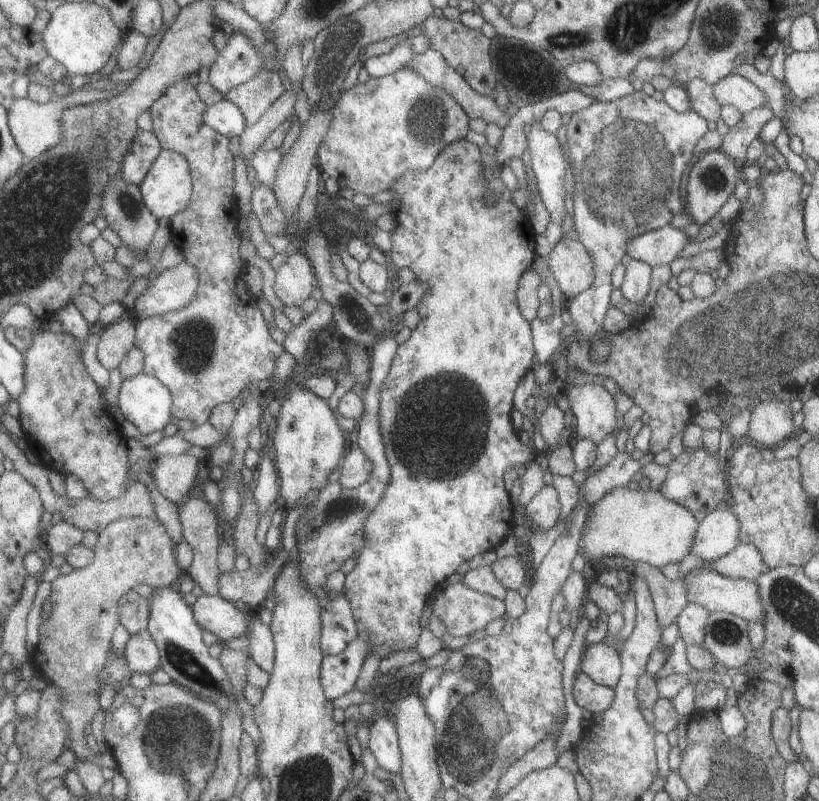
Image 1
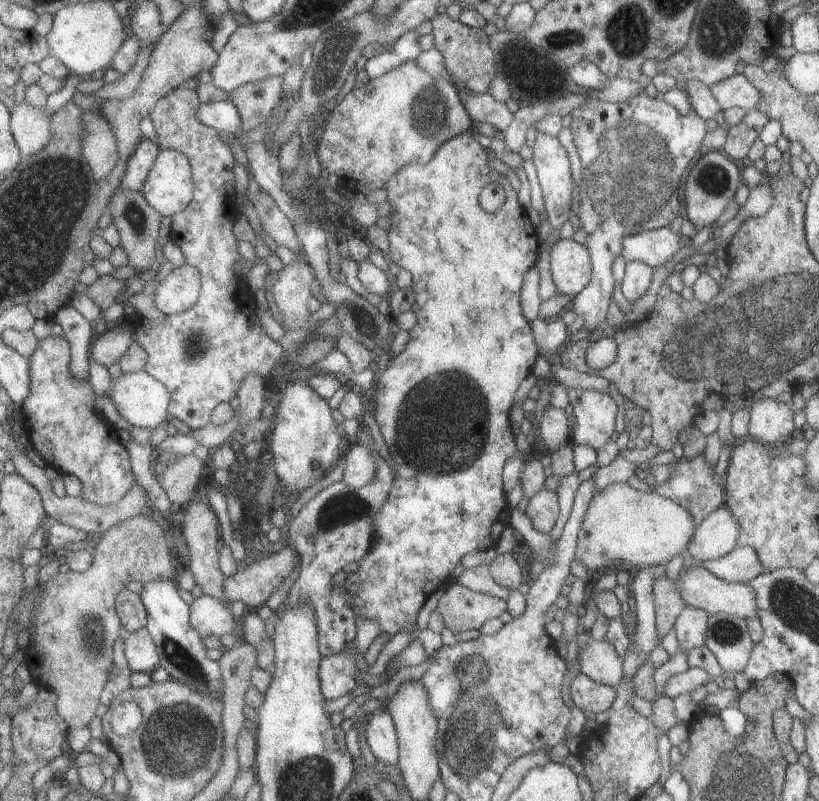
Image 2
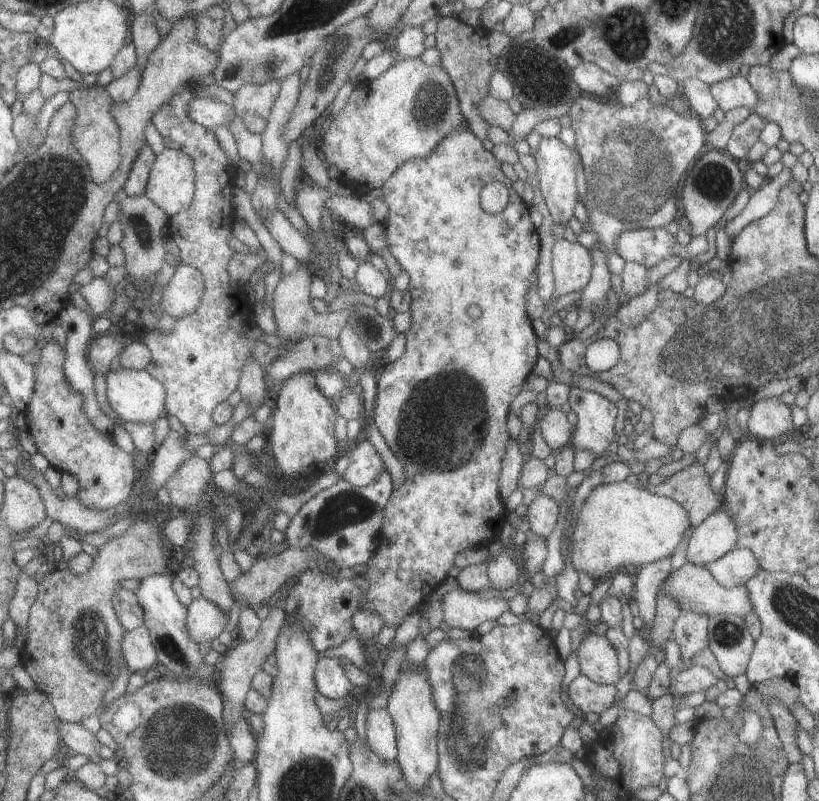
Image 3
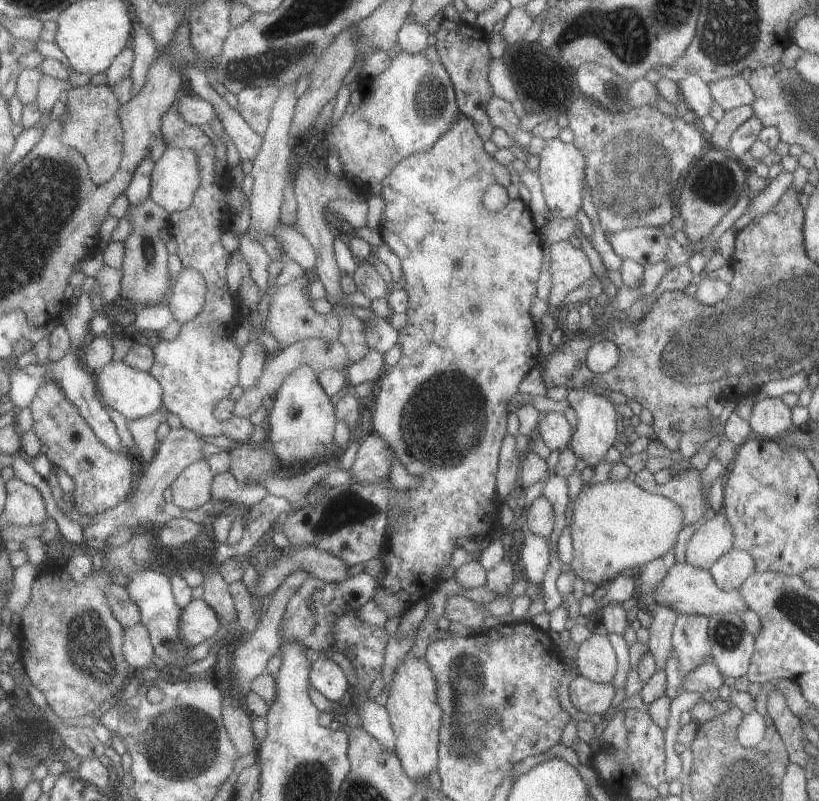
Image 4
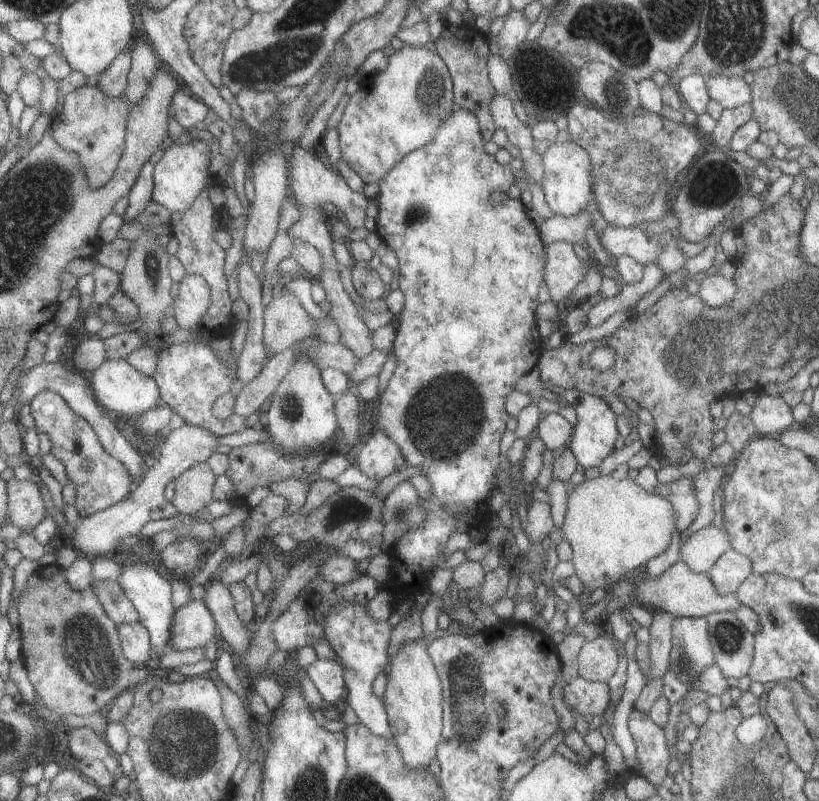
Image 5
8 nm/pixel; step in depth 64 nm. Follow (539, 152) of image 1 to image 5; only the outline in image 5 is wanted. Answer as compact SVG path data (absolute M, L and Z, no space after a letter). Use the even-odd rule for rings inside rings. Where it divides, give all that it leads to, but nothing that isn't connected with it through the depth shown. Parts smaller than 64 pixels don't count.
M569 140L562 143L550 143L542 156L542 180L544 201L553 215L570 217L584 210L587 204L593 203L592 176L588 154Z

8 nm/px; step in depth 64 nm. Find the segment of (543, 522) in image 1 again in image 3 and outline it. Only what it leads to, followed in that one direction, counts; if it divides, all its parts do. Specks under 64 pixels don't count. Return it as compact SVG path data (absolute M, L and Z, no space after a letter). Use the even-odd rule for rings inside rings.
M539 495L525 506L528 530L535 536L545 537L555 528L558 517L558 504L549 497Z

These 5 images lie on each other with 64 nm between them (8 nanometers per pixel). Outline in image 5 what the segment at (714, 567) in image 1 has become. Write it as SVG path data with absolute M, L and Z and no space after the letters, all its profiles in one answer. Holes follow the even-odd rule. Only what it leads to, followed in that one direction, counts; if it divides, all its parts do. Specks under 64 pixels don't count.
M729 548L706 572L715 592L720 595L734 593L737 587L750 575L750 560L741 553Z

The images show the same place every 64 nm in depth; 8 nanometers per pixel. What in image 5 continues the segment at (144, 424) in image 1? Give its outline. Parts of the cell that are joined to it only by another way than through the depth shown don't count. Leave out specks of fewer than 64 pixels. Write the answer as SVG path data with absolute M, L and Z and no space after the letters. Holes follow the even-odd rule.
M126 358L107 359L91 374L88 374L88 377L96 394L96 399L102 406L122 414L131 421L161 404L161 388L155 377L139 372Z

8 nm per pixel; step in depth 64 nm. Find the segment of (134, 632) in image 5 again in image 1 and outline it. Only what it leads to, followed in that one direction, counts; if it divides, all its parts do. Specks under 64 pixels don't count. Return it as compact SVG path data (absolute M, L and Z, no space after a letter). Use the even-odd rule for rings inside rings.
M148 628L129 636L124 656L132 672L150 675L161 667L160 650Z

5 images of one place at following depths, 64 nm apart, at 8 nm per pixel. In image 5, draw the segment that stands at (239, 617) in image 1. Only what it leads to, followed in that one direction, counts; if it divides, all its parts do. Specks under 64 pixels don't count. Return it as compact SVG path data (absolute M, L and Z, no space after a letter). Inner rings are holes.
M191 599L176 610L171 629L169 646L173 650L205 648L219 633L214 613L205 601Z

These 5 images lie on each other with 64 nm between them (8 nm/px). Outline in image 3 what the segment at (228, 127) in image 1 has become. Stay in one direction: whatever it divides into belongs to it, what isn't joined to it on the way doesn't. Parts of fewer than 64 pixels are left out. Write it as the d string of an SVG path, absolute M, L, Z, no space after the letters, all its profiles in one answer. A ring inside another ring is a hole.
M194 98L190 102L188 115L200 125L217 128L226 124L235 116L232 106L219 102L217 99Z

